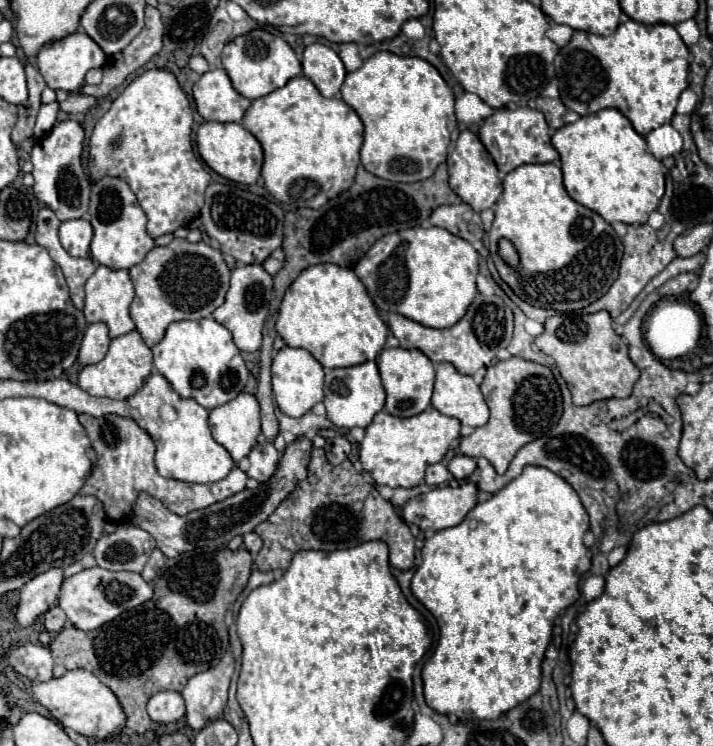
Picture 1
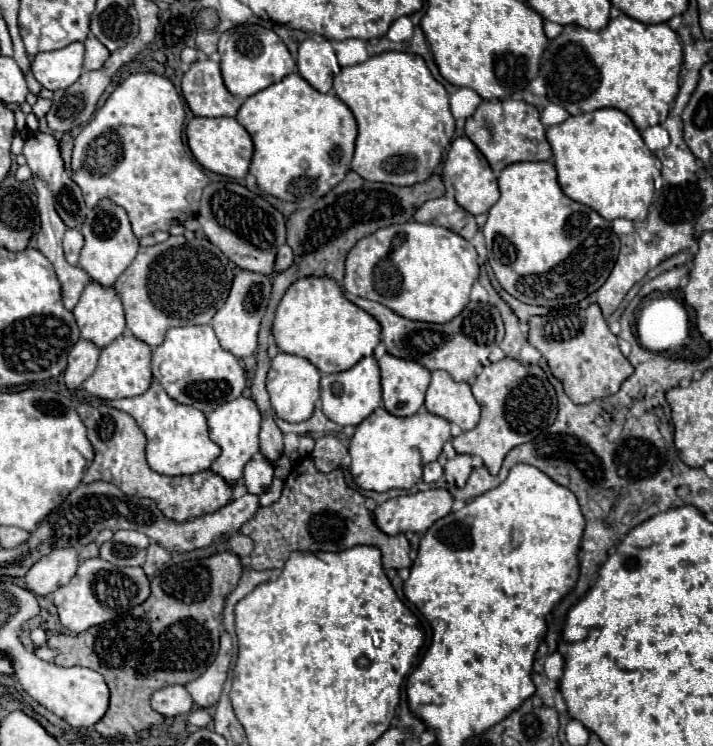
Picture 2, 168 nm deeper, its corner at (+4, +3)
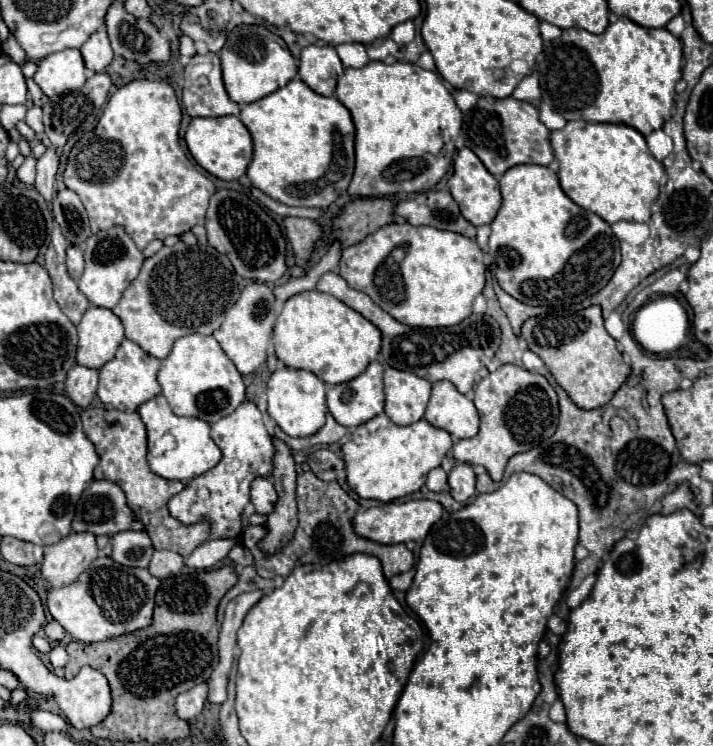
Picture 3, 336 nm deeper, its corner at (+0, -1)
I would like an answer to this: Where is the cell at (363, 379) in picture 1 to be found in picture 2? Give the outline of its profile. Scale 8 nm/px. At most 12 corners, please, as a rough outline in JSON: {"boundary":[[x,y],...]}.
{"boundary":[[372,356],[322,376],[322,412],[360,424],[382,402]]}

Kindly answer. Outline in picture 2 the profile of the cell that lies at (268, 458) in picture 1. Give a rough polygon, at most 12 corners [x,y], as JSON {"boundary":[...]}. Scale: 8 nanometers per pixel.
{"boundary":[[254,458],[244,468],[250,494],[270,488],[274,468],[266,458]]}

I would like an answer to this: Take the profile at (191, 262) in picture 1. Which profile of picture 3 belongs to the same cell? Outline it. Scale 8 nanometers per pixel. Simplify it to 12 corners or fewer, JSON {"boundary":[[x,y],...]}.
{"boundary":[[164,246],[112,310],[156,358],[240,296],[210,246]]}

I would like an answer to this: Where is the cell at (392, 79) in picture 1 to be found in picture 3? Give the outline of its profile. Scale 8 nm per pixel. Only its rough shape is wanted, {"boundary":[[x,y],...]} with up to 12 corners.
{"boundary":[[412,62],[346,68],[350,196],[430,190],[462,112]]}

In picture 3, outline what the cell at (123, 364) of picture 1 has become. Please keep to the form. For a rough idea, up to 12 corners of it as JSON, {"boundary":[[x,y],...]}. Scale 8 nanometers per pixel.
{"boundary":[[124,340],[100,368],[98,398],[134,412],[158,396],[160,360]]}

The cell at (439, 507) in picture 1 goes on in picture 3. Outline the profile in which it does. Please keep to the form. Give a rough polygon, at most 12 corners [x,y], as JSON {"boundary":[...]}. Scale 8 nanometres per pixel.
{"boundary":[[436,500],[360,508],[356,534],[402,544],[440,520]]}

